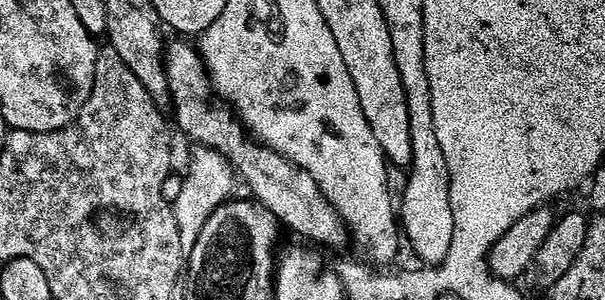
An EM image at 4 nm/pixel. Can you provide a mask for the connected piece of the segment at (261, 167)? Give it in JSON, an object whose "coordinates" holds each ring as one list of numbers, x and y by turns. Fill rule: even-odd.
{"coordinates":[[169,42,167,44,166,54,164,56,164,68,168,74,170,103,171,106,176,106,177,125,196,142,196,145,207,149,209,152,217,151,215,154,229,163,229,165,232,166,233,172,235,172,239,178,240,175,244,178,245,185,252,190,252,192,250,192,251,198,255,200,255,202,261,203,261,205,276,218,277,223,283,225,287,230,289,227,294,234,301,235,304,239,309,239,309,241,304,240,309,244,321,243,324,247,338,247,344,241,346,243,348,239,347,228,341,223,340,214,328,204,320,186,316,184,308,173,301,169,301,167,295,167,289,159,282,157,278,153,274,153,269,147,253,141,244,124,240,122,239,118,237,118,231,110,223,109,224,111,212,111,211,105,208,104,208,98,213,98,214,92,209,84,208,71,204,67,204,60,200,58,199,50,197,50,193,44,192,47,188,44,191,42,176,42,180,43]]}

